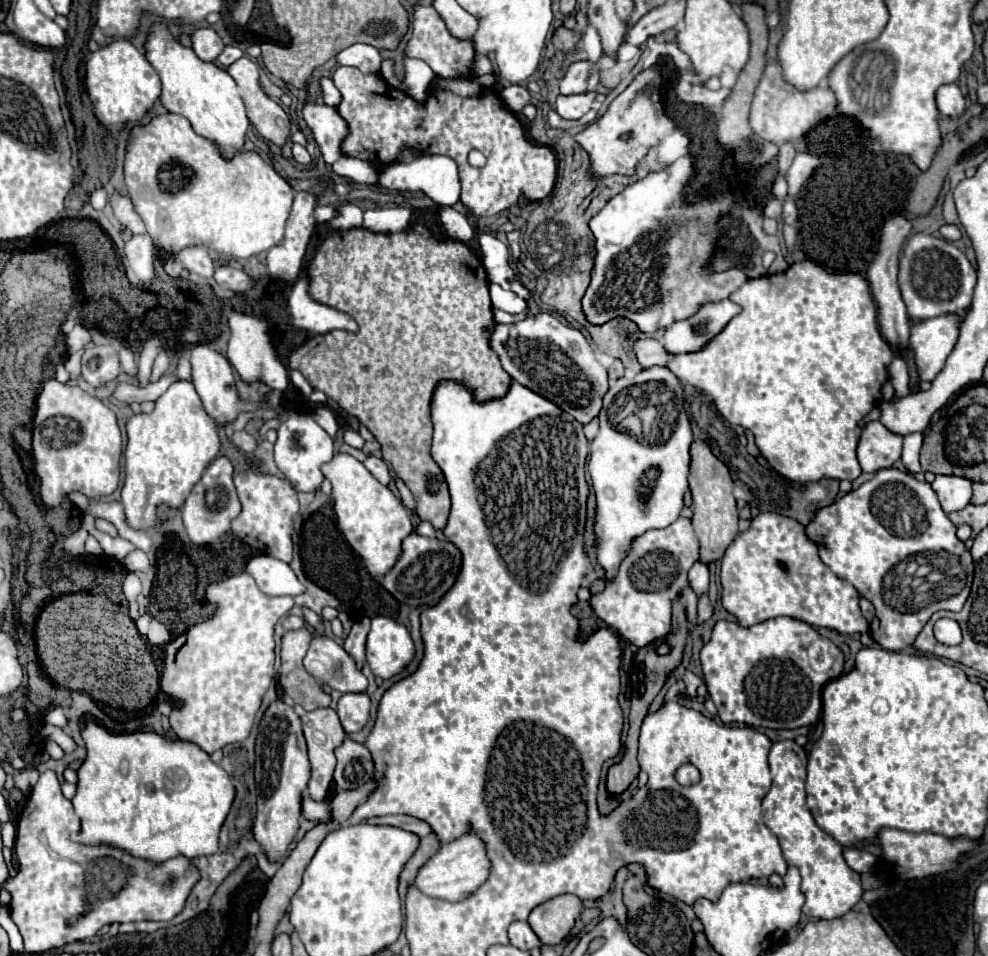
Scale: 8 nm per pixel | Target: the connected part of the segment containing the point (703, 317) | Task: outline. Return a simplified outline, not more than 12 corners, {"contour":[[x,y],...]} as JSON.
{"contour":[[723,299],[667,327],[665,349],[701,349],[737,313]]}

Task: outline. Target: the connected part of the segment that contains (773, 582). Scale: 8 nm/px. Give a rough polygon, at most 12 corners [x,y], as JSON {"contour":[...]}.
{"contour":[[759,513],[721,561],[741,625],[867,633],[797,521]]}

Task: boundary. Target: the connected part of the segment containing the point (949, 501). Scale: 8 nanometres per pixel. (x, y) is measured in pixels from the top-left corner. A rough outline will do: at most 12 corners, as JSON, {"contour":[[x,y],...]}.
{"contour":[[937,475],[931,483],[945,513],[971,501],[971,481]]}

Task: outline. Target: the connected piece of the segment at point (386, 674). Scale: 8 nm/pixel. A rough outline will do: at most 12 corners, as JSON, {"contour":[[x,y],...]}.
{"contour":[[375,617],[367,665],[389,679],[405,669],[415,647],[409,631]]}

